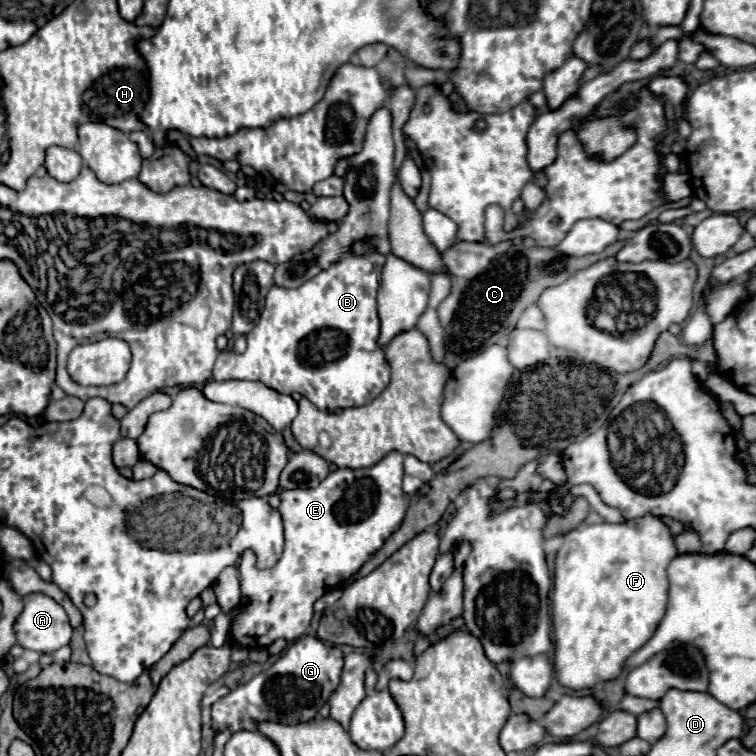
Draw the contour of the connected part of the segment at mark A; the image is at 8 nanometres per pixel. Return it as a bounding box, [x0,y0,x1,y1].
[15,593,73,653]

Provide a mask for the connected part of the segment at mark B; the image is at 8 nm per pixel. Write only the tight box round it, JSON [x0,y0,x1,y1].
[213,253,391,411]

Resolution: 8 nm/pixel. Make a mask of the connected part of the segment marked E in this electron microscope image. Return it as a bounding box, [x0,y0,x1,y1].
[229,451,407,649]

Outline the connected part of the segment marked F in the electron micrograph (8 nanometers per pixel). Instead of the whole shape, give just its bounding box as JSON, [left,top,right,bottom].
[551,515,679,689]

